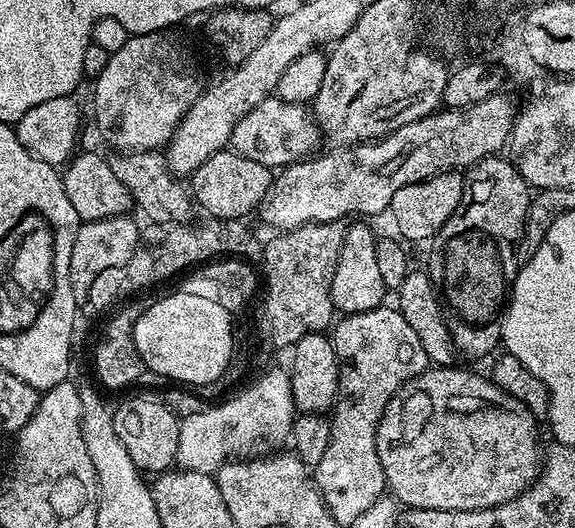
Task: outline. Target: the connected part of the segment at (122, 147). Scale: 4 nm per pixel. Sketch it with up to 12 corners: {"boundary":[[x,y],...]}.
{"boundary":[[131,35],[95,77],[123,153],[166,146],[202,95],[188,51]]}

